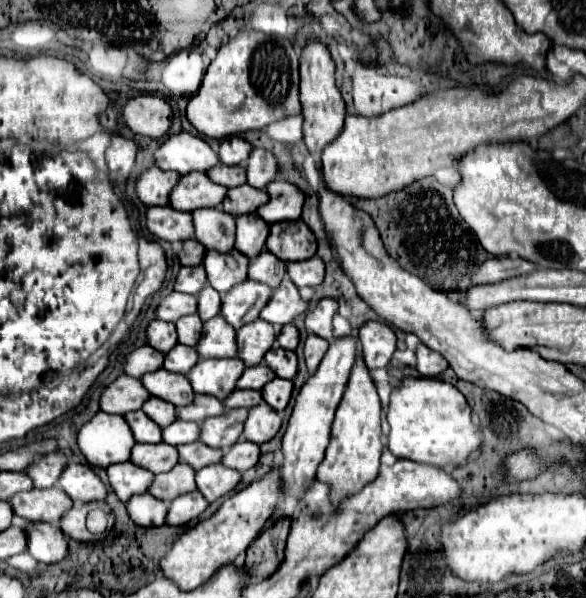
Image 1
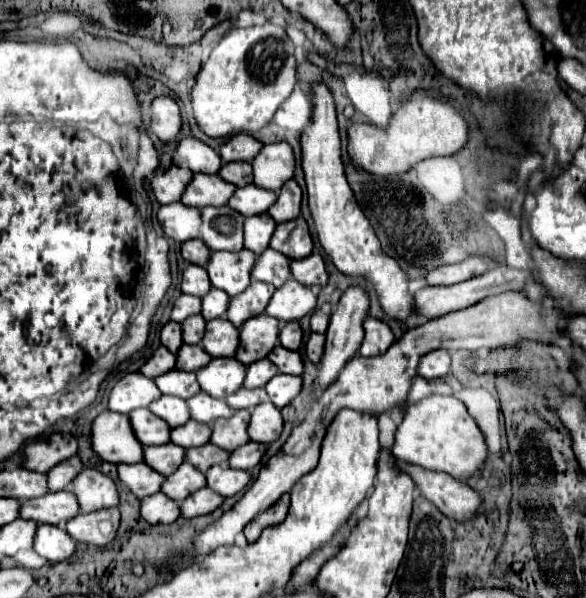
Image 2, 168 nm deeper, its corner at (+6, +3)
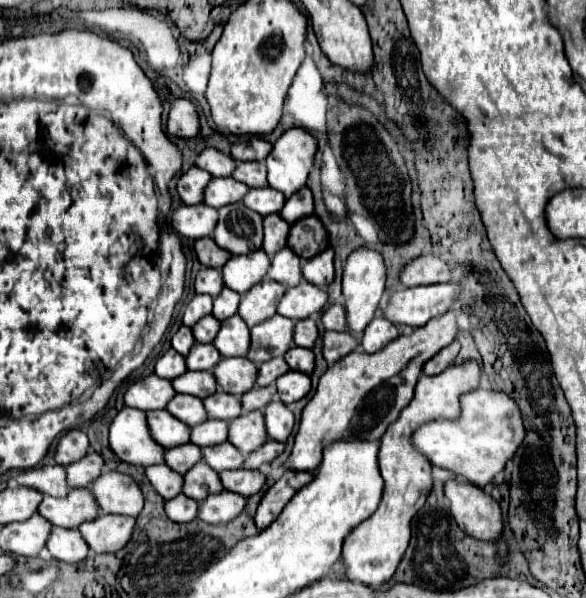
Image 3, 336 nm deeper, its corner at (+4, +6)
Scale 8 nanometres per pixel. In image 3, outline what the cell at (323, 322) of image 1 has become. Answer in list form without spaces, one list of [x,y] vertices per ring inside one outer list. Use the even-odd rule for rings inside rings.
[[[329,304],[323,312],[323,318],[321,318],[325,330],[345,330],[345,310],[341,304]]]

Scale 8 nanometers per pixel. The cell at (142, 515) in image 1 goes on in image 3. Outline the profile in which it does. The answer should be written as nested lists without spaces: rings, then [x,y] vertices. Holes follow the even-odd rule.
[[[179,494],[165,502],[165,514],[173,522],[191,522],[197,518],[197,502],[189,500],[185,494]]]

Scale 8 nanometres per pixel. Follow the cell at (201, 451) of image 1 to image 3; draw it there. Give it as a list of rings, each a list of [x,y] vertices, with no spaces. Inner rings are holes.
[[[221,442],[221,444],[215,444],[215,446],[205,446],[205,448],[201,448],[201,452],[203,452],[203,462],[207,462],[215,472],[241,468],[241,460],[245,458],[229,442]]]

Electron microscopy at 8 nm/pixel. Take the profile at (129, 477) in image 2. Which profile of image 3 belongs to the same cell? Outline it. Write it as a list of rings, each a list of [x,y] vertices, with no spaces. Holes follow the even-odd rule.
[[[155,464],[155,466],[147,466],[145,468],[145,478],[151,482],[151,486],[165,498],[173,498],[181,492],[181,484],[183,484],[183,476],[173,472],[171,468],[167,468],[165,464]]]

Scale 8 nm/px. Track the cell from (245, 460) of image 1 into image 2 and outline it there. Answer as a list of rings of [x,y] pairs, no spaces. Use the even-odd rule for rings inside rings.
[[[249,441],[247,445],[231,451],[229,465],[231,465],[233,469],[253,469],[255,465],[261,463],[261,459],[263,459],[263,455],[267,453],[267,449],[269,449],[269,445]]]

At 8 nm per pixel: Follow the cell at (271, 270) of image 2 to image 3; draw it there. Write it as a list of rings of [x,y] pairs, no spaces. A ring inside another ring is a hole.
[[[281,248],[273,258],[271,258],[271,268],[267,272],[267,278],[283,284],[283,286],[293,286],[297,280],[301,280],[301,264],[303,260],[299,256],[293,256],[289,248]]]

